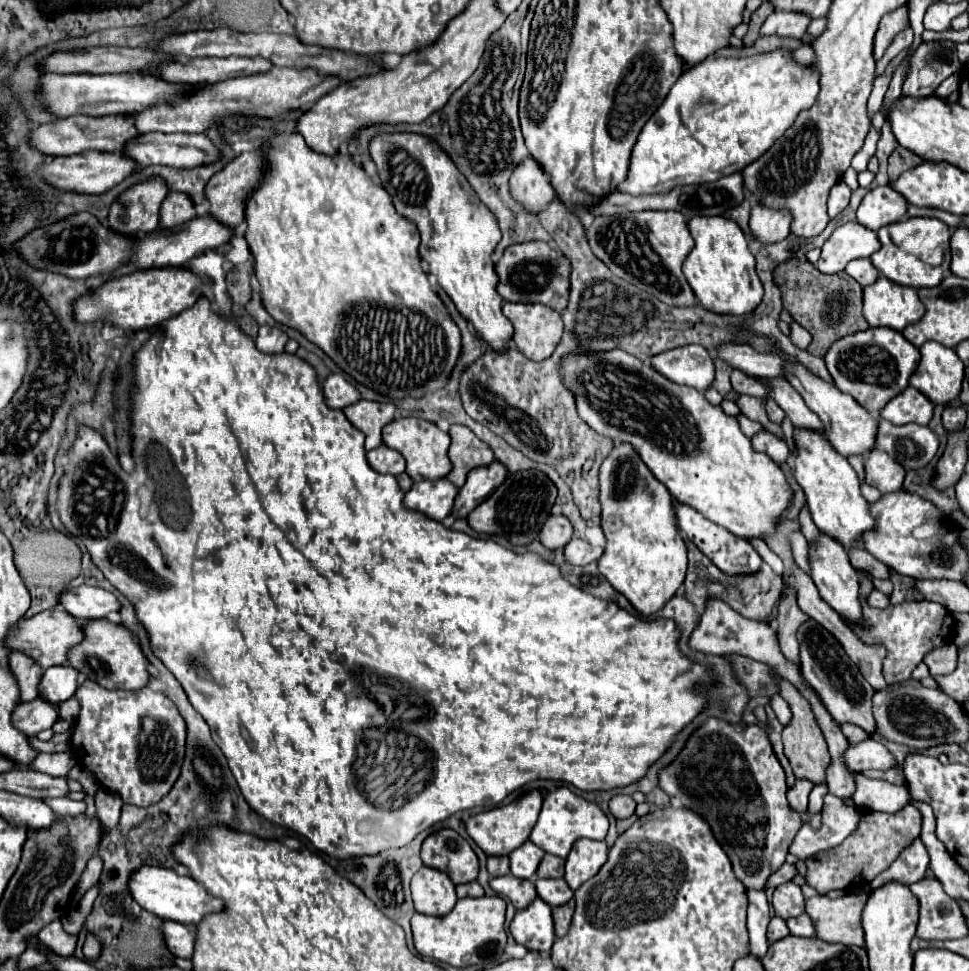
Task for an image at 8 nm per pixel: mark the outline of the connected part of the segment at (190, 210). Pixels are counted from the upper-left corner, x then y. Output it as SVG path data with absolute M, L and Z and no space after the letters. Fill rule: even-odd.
M168 193L160 207L160 229L174 229L196 217L194 203L186 193Z

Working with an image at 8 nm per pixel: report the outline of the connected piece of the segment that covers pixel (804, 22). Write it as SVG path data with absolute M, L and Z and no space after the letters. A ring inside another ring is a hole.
M774 11L762 25L760 35L780 35L780 37L804 37L812 17L798 11Z

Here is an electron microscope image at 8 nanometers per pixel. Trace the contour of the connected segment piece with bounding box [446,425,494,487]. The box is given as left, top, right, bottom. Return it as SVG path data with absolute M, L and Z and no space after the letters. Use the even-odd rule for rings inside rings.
M450 425L448 435L452 439L448 449L452 469L446 479L450 479L456 487L462 487L468 471L480 465L490 465L494 461L494 453L464 425Z

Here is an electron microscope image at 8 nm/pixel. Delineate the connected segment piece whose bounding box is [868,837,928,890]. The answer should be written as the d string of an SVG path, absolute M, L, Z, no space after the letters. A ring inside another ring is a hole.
M918 837L912 845L901 852L898 859L887 870L868 883L868 886L874 890L890 881L898 881L902 885L912 885L914 881L925 877L927 869L928 853Z

